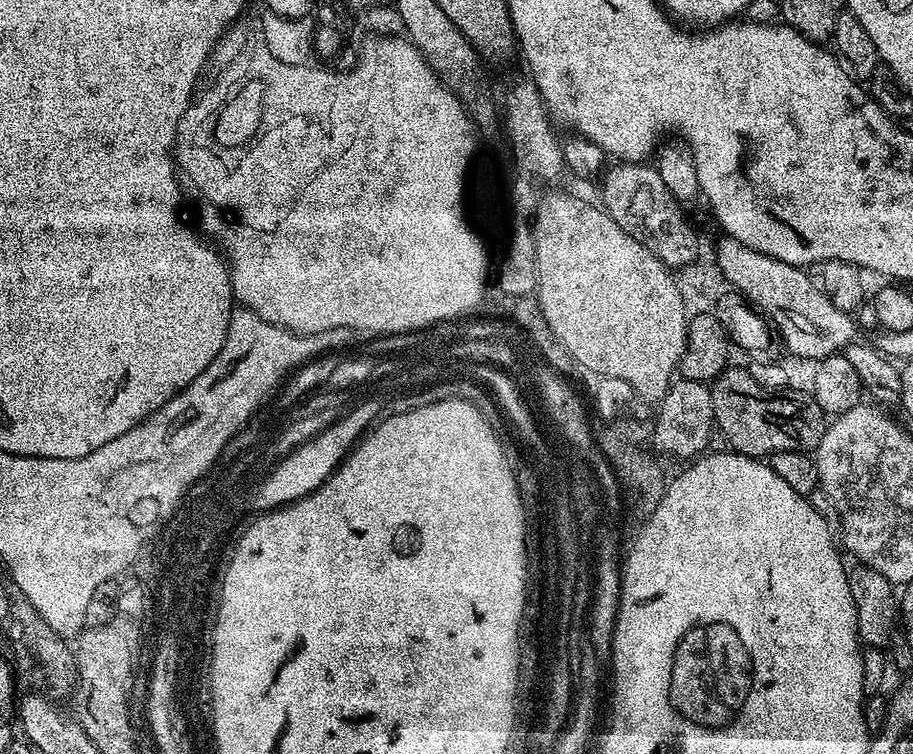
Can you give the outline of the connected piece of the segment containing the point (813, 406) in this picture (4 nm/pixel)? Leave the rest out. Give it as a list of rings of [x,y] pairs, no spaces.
[[[728,366],[711,381],[710,387],[714,424],[719,435],[728,439],[727,447],[731,451],[740,452],[743,456],[767,458],[782,450],[811,453],[819,446],[826,427],[826,415],[811,391],[763,388],[754,382],[744,366]]]

